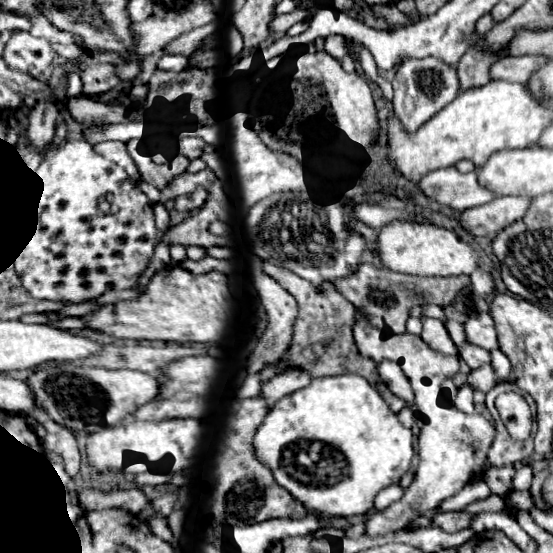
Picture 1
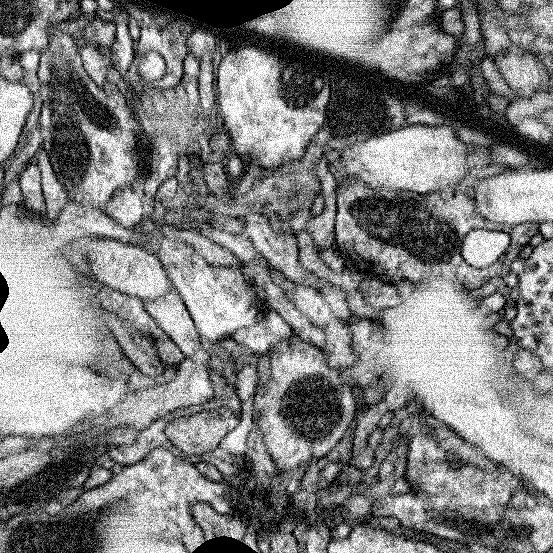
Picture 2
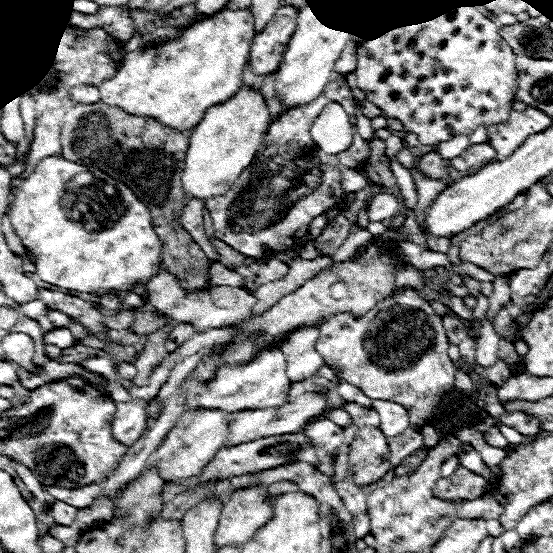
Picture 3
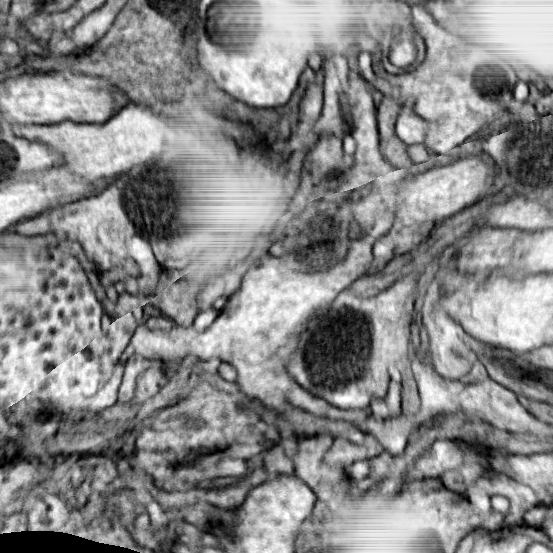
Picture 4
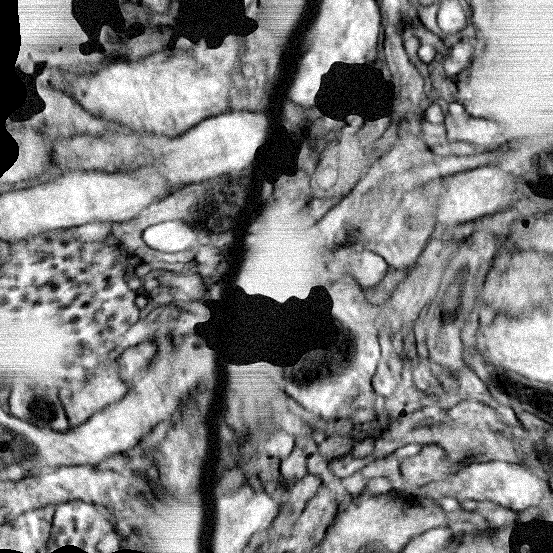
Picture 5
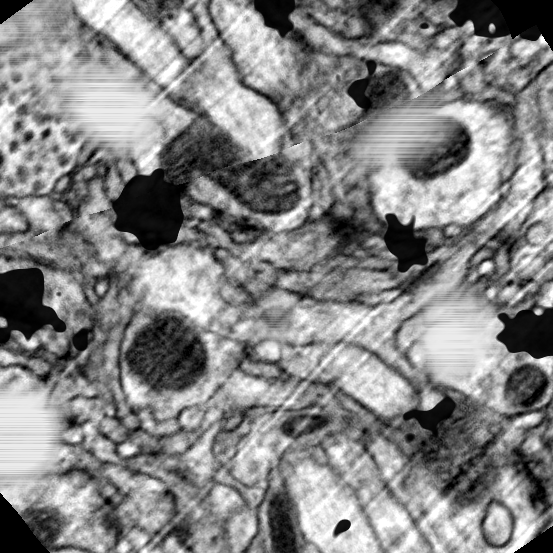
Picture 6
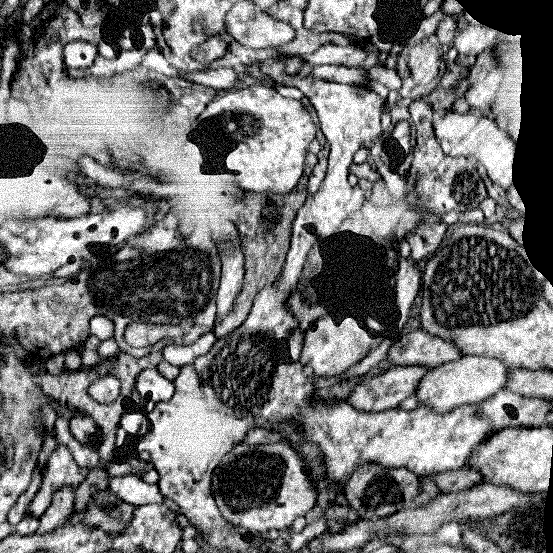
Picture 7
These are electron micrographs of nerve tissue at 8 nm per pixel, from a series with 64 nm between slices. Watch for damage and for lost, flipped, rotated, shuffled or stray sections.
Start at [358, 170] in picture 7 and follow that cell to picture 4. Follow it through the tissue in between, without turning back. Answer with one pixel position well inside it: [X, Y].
[462, 86]

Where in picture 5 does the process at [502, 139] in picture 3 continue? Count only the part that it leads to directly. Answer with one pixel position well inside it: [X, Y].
[105, 389]

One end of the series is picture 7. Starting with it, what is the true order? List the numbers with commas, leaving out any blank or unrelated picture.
7, 1, 4, 6, 5, 3, 2

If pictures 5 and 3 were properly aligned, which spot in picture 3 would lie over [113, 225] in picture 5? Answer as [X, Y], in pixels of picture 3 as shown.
[335, 71]

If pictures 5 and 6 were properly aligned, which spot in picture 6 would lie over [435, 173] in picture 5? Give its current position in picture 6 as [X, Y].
[378, 350]

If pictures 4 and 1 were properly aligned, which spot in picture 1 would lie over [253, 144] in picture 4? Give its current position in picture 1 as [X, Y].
[312, 345]

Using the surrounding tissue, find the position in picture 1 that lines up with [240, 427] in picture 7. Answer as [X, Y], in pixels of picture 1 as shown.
[289, 172]

